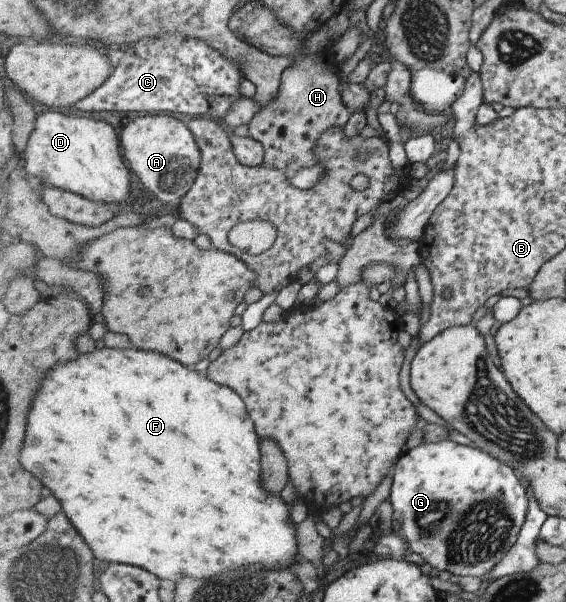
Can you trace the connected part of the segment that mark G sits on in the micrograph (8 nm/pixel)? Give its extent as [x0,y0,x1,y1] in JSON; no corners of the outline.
[388,440,529,582]

